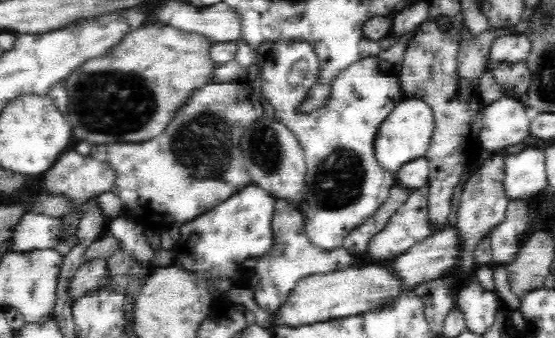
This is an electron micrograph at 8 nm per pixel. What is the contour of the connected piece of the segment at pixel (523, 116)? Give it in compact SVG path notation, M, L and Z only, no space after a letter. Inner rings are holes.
M502 96L491 105L483 105L481 113L478 139L483 153L516 145L531 137L532 113L520 98Z

